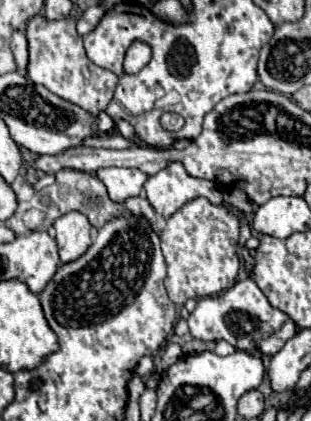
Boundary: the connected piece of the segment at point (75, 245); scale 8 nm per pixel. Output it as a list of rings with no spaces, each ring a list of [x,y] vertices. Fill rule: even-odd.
[[[69,211],[55,219],[55,237],[61,261],[75,261],[91,245],[91,223],[81,211]]]

